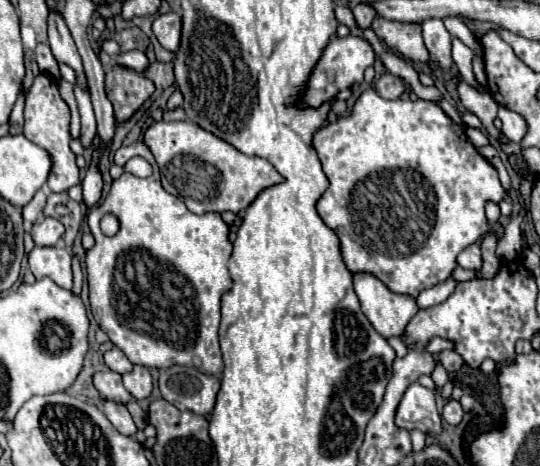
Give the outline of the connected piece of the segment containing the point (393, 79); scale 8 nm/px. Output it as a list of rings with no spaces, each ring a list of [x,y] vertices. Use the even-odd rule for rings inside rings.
[[[384,71],[384,73],[380,75],[380,79],[376,81],[374,89],[376,89],[376,93],[378,93],[380,97],[384,97],[384,99],[398,99],[400,95],[404,95],[404,93],[408,91],[408,85],[404,83],[402,77]]]

